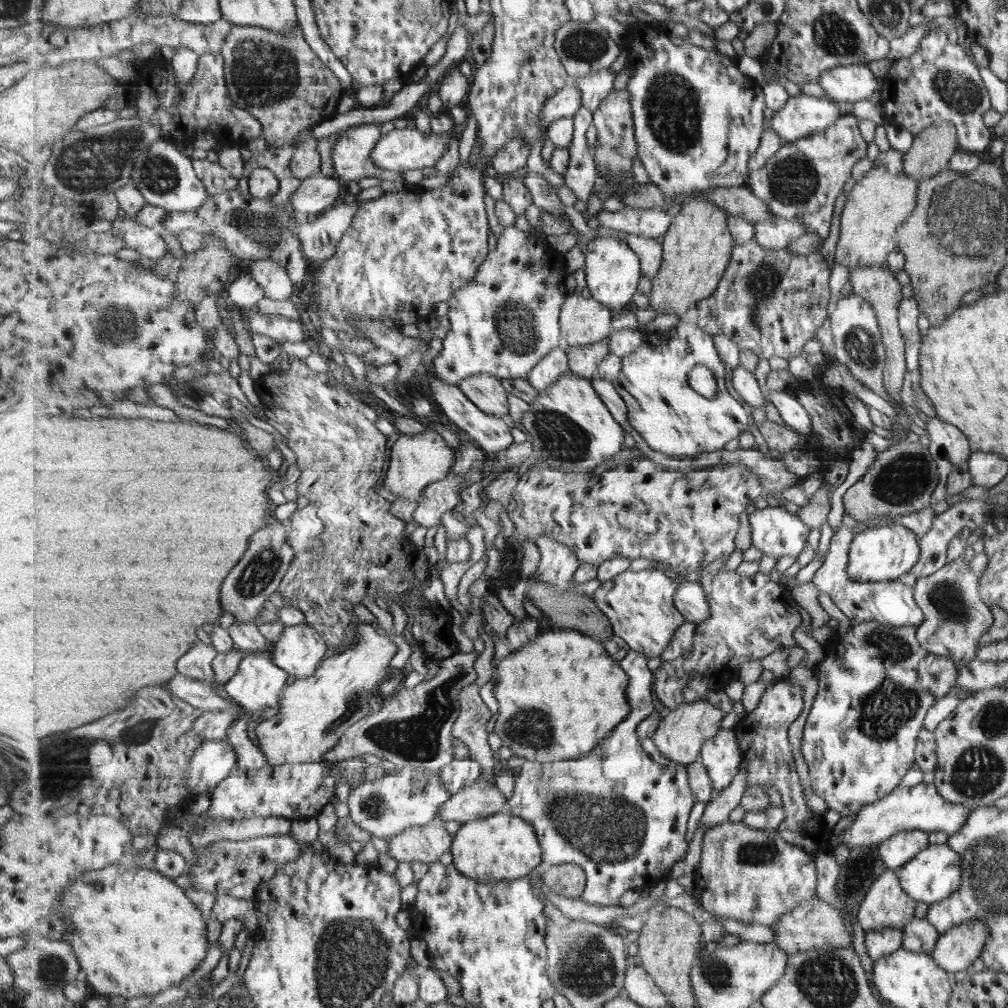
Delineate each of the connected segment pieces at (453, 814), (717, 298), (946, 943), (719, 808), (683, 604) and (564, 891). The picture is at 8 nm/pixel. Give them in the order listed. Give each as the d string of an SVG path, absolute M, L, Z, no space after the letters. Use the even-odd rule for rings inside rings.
M479 777L473 786L461 788L458 794L451 796L449 803L439 813L439 821L457 820L465 824L502 813L508 807L508 800L501 794L495 781Z
M756 239L735 245L732 259L719 283L719 288L697 306L693 318L704 330L712 334L726 335L734 340L741 351L750 351L761 359L782 357L790 359L802 355L803 346L817 336L817 330L830 319L827 306L831 300L829 290L831 268L820 252L799 254L787 249L766 249Z
M967 920L939 935L930 955L945 972L959 972L980 957L988 937L989 928L981 920Z
M744 760L741 762L741 766L739 766L739 774L731 780L731 784L728 788L711 796L711 800L709 800L705 806L705 810L699 820L696 830L700 829L702 831L707 831L716 825L728 823L730 811L739 805L740 798L747 788L747 775L748 769L746 761Z
M699 580L681 584L674 601L686 622L701 623L711 616L708 597Z
M573 863L547 866L543 873L544 884L555 893L567 898L581 897L588 883L585 870Z

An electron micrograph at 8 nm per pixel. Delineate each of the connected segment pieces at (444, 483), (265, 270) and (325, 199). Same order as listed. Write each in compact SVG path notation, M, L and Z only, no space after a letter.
M455 473L447 475L447 478L440 480L439 483L430 484L414 512L415 522L426 528L440 526L443 514L457 506L457 496L464 482L466 476Z
M251 260L248 270L265 289L266 296L273 300L295 299L296 284L291 280L288 269L274 260Z
M313 176L305 179L292 196L292 208L304 216L319 215L339 200L339 192L341 192L341 184L335 177Z

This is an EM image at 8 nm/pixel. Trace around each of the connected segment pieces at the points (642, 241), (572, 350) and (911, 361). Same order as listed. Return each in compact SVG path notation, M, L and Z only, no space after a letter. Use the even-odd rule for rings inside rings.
M607 228L607 237L621 239L630 245L631 250L639 256L641 262L641 276L651 281L657 276L664 259L664 243L658 242L657 238L637 236L637 234L627 234L620 230Z
M610 338L585 347L567 347L569 371L585 380L600 379L599 364L611 353Z
M902 298L897 306L896 322L904 343L904 359L906 372L919 368L920 335L917 328L919 306L914 298Z

